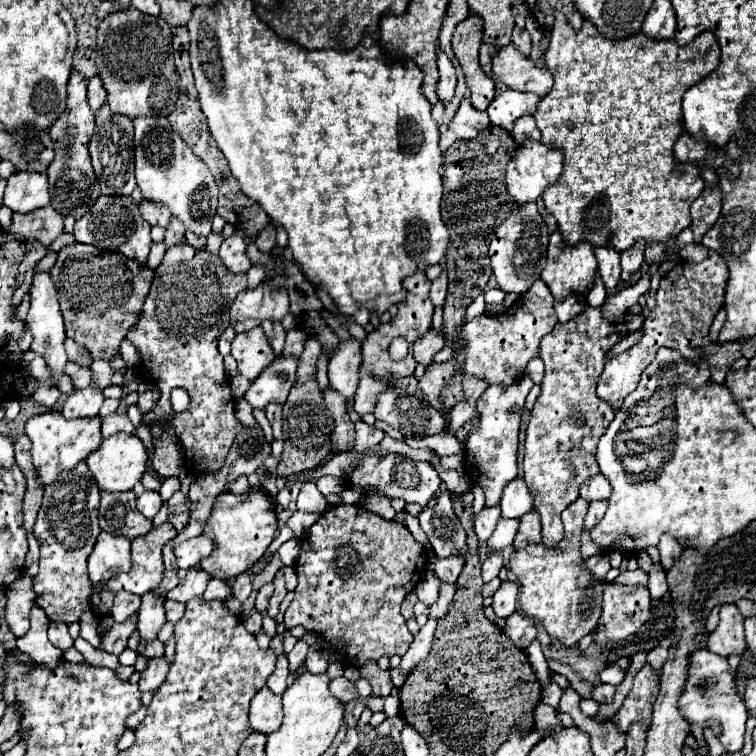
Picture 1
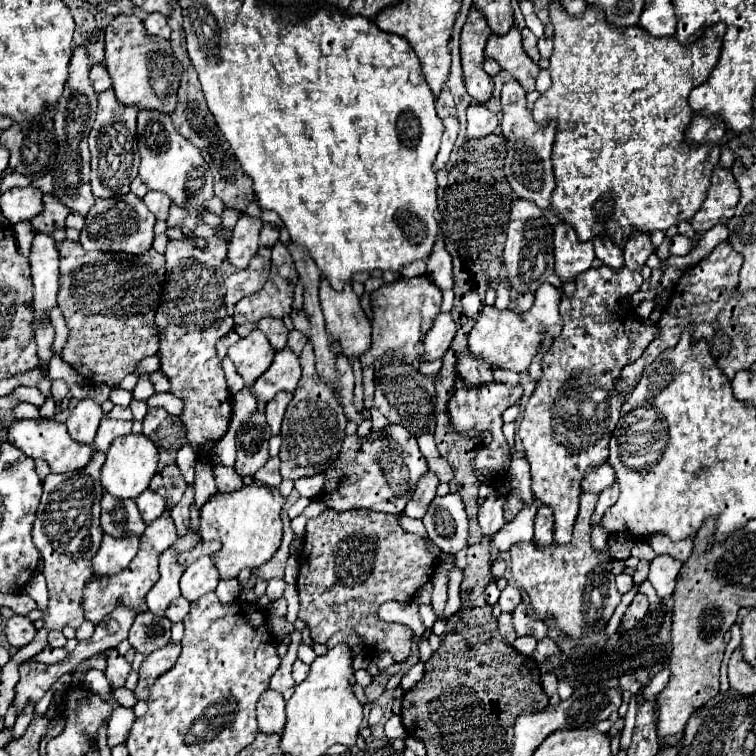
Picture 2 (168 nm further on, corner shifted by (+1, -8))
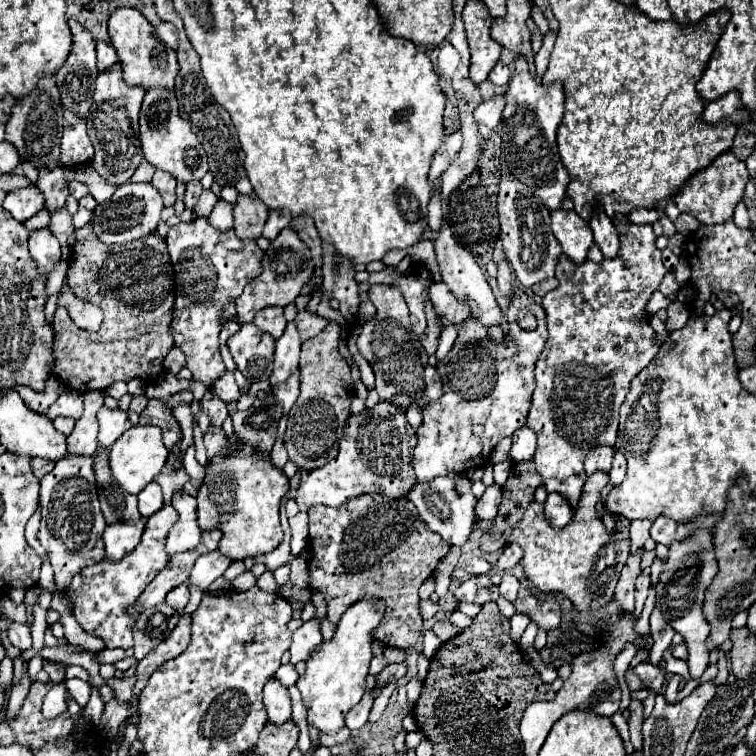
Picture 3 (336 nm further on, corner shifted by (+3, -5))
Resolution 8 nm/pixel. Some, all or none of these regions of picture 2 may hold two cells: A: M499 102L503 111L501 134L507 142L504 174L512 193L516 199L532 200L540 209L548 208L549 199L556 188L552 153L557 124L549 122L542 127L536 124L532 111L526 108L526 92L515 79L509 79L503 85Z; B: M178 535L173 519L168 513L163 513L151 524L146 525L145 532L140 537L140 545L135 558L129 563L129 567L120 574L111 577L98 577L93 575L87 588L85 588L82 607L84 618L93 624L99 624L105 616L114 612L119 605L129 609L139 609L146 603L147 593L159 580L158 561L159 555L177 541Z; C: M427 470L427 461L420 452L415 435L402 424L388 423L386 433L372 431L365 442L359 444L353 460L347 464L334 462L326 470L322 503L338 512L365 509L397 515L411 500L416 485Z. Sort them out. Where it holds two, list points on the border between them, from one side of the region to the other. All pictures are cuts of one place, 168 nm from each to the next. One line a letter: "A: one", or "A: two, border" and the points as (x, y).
A: one
B: one
C: one

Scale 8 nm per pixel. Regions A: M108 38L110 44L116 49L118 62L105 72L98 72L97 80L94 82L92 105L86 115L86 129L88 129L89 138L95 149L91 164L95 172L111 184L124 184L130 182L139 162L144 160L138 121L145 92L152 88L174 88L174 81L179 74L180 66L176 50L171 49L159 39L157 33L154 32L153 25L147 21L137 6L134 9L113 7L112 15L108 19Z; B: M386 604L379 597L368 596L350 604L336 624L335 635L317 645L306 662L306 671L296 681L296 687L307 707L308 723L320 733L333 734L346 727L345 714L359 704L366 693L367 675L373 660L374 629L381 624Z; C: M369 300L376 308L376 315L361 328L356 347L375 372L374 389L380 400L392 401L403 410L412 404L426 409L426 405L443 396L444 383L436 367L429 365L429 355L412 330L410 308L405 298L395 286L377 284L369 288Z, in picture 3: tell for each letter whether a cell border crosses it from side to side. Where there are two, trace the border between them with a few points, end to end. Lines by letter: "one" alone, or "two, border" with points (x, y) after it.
A: two, border (118, 62), (121, 68), (121, 78), (126, 84), (137, 85), (146, 89)
B: one
C: one

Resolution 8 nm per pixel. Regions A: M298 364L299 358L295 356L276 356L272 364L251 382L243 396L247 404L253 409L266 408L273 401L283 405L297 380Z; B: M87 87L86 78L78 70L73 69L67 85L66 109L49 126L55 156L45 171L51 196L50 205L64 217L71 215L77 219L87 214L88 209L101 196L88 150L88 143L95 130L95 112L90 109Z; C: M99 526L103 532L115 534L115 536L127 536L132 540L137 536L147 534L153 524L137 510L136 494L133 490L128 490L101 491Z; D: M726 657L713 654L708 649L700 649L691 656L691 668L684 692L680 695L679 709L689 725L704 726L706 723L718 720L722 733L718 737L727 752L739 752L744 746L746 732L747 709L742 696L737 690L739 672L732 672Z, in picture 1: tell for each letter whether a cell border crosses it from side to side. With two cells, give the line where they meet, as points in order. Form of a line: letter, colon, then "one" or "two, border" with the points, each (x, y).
A: one
B: one
C: one
D: one

